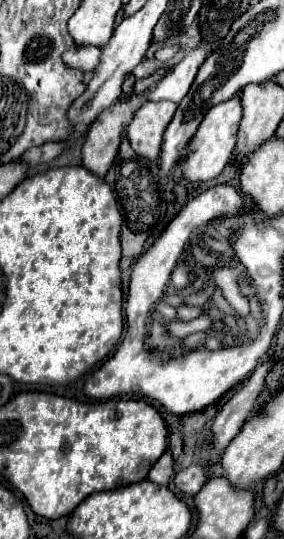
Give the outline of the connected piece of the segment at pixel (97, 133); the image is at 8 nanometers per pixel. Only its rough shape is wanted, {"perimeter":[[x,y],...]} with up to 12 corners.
{"perimeter":[[144,96],[118,100],[98,116],[82,146],[82,166],[106,176],[122,132]]}

